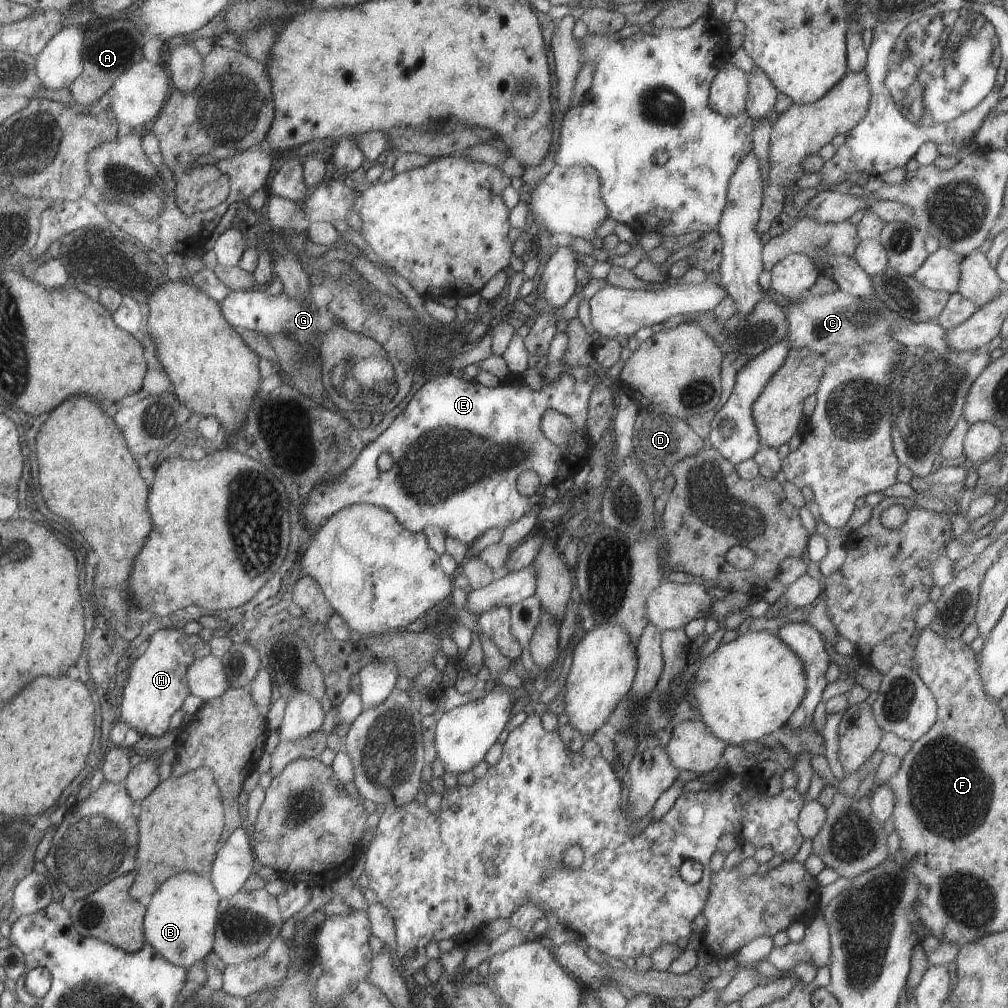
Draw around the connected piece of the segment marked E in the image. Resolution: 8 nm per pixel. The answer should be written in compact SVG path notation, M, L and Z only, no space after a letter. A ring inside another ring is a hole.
M584 366L565 369L555 380L542 380L541 383L539 390L533 391L519 376L514 377L513 374L508 374L495 387L484 387L475 380L464 381L452 376L450 372L435 375L413 394L386 430L361 449L351 464L351 470L347 468L335 478L335 498L333 482L323 482L311 488L301 512L305 528L311 528L313 537L319 526L325 524L339 509L367 503L389 511L409 532L436 526L444 535L451 536L466 546L475 542L488 528L498 527L503 530L540 503L543 489L548 484L555 486L571 478L587 462L590 451L592 442L586 433L586 422L588 398L596 383L594 370ZM546 410L563 413L571 419L573 430L568 444L553 444L541 432L541 417ZM382 452L393 458L392 466L387 471L379 471L375 465L377 456ZM524 470L535 472L539 479L538 489L528 497L516 489L517 475Z

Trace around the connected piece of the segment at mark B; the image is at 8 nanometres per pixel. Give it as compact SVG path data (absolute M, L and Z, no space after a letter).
M191 871L177 873L165 879L150 896L144 916L144 940L165 960L180 967L198 964L212 950L220 896L209 876Z

